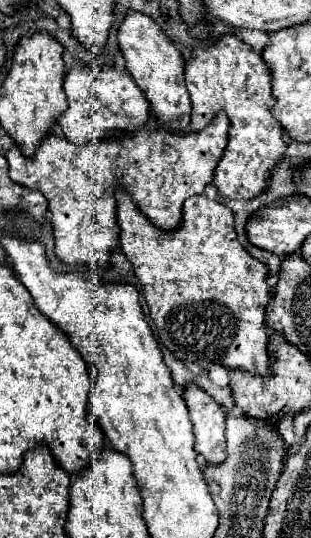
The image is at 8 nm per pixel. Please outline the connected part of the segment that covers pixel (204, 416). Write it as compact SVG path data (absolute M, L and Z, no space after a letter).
M188 384L184 390L184 402L190 412L196 434L196 452L204 456L208 464L220 464L226 460L226 410L206 396L196 384Z

